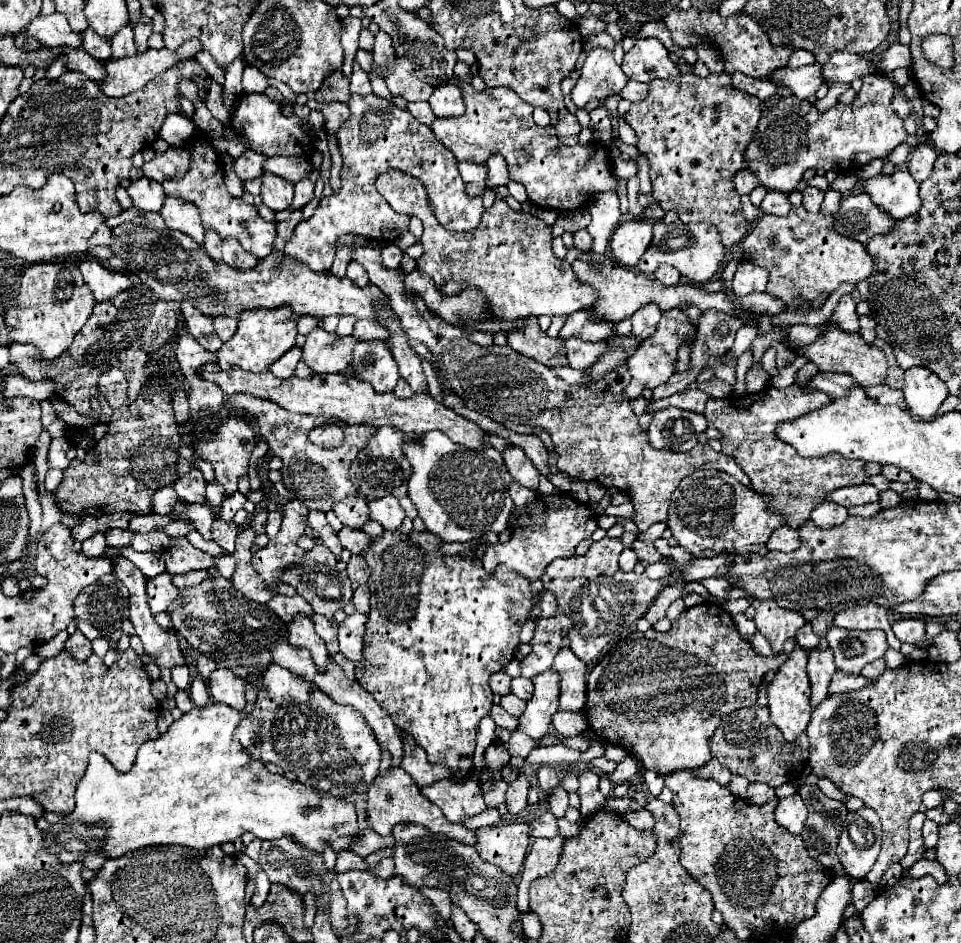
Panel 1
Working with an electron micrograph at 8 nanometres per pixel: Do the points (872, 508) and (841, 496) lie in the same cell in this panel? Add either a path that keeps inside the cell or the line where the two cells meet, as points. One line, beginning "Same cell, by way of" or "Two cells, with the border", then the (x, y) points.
Two cells, with the border (848, 508), (859, 505), (866, 505), (867, 503), (878, 502)

